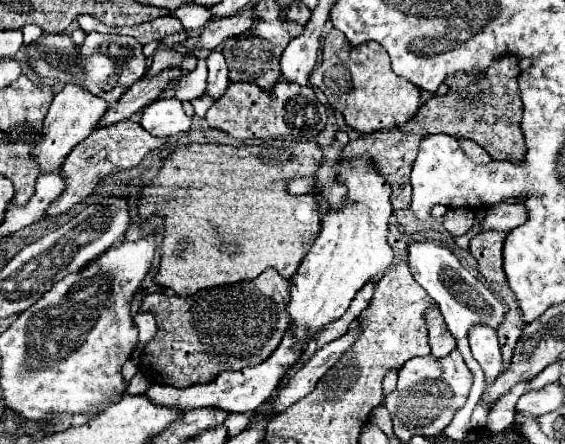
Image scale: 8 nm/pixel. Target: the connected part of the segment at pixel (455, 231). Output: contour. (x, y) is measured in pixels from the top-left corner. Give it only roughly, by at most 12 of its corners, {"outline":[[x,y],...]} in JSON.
{"outline":[[448,210],[444,228],[464,236],[472,228],[472,210]]}

